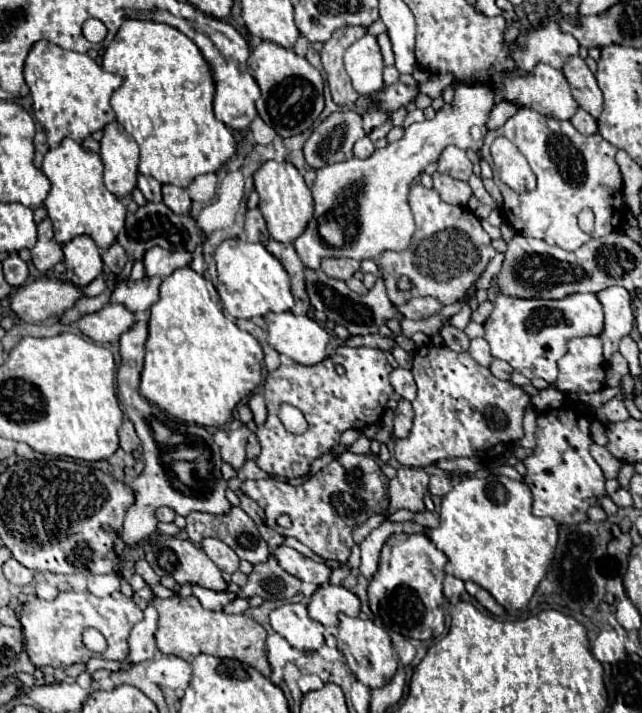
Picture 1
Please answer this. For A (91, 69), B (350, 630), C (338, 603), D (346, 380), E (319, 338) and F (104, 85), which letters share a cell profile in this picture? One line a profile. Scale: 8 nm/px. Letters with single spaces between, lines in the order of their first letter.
A F
B
C
D
E

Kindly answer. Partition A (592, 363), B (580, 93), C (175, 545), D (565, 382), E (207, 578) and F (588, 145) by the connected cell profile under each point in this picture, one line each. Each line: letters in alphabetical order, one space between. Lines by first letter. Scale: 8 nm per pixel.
A D
B
C E
F

